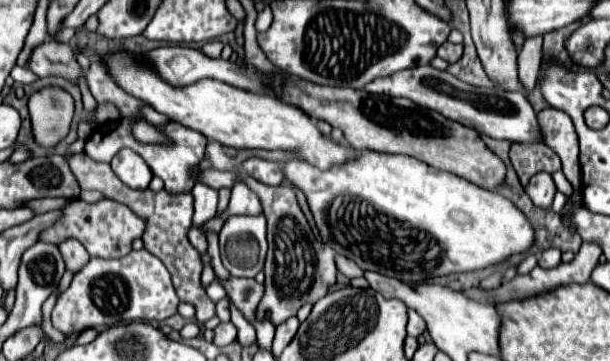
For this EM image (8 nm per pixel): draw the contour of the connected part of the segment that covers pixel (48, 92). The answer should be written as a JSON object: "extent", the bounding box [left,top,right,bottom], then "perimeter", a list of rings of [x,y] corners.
{"extent":[29,87,73,147],"perimeter":[[[45,87],[29,97],[29,115],[37,143],[55,147],[69,133],[73,97],[59,87]]]}

